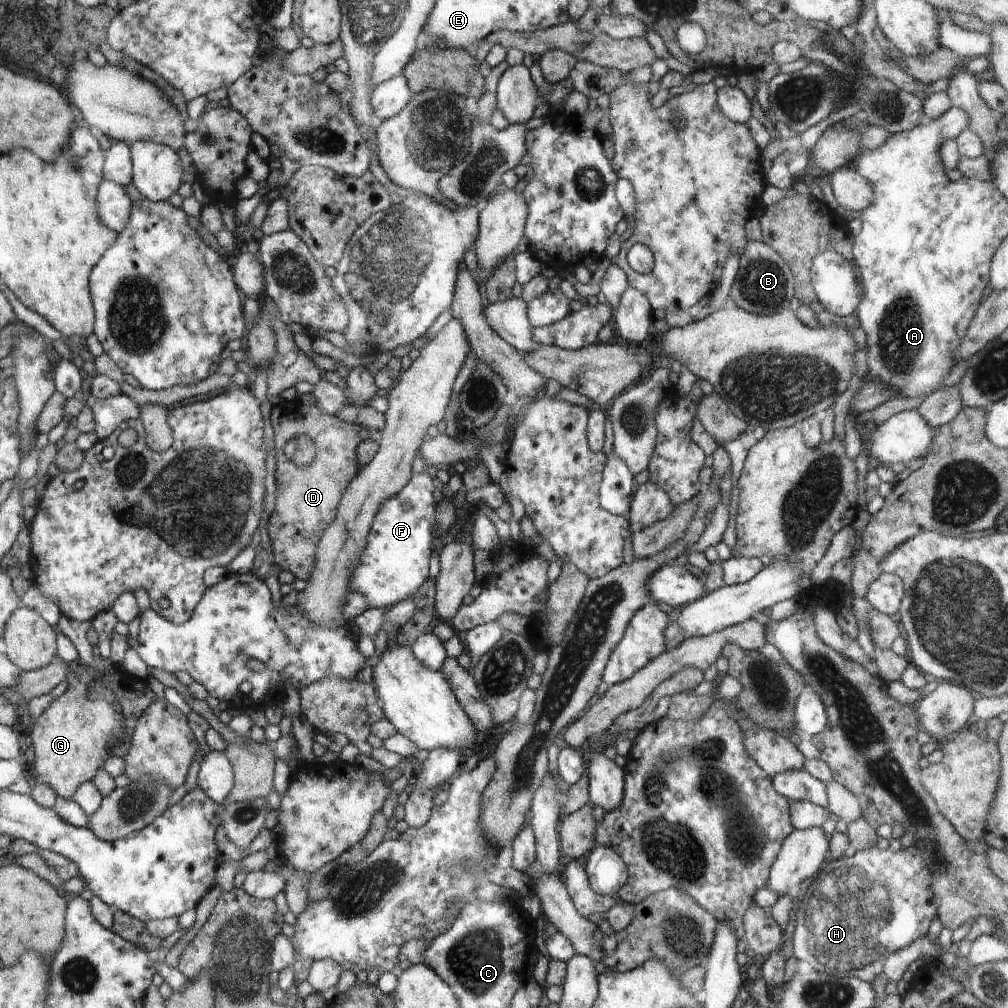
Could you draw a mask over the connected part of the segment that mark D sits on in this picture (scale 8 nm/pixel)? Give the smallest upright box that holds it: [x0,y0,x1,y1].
[267,400,368,580]

